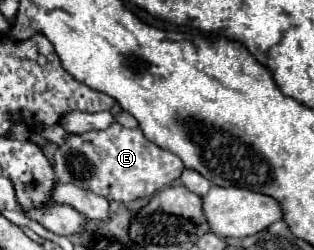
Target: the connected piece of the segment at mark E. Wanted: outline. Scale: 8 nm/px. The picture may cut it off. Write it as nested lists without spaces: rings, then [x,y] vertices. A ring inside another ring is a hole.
[[[118,122],[106,130],[72,134],[54,154],[54,172],[60,182],[72,182],[80,188],[92,190],[98,196],[104,196],[106,200],[118,202],[132,202],[136,198],[152,196],[178,180],[182,170],[184,164],[176,154],[146,140],[140,128],[130,130]]]

